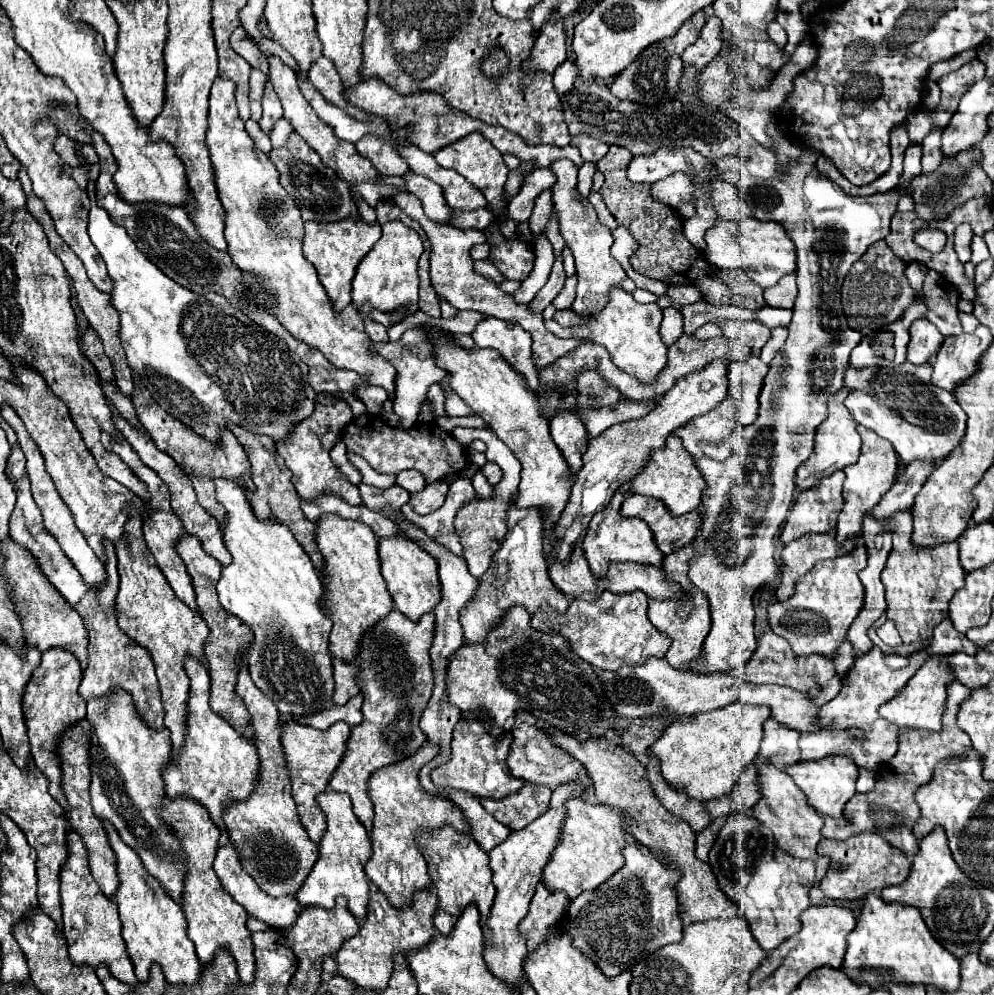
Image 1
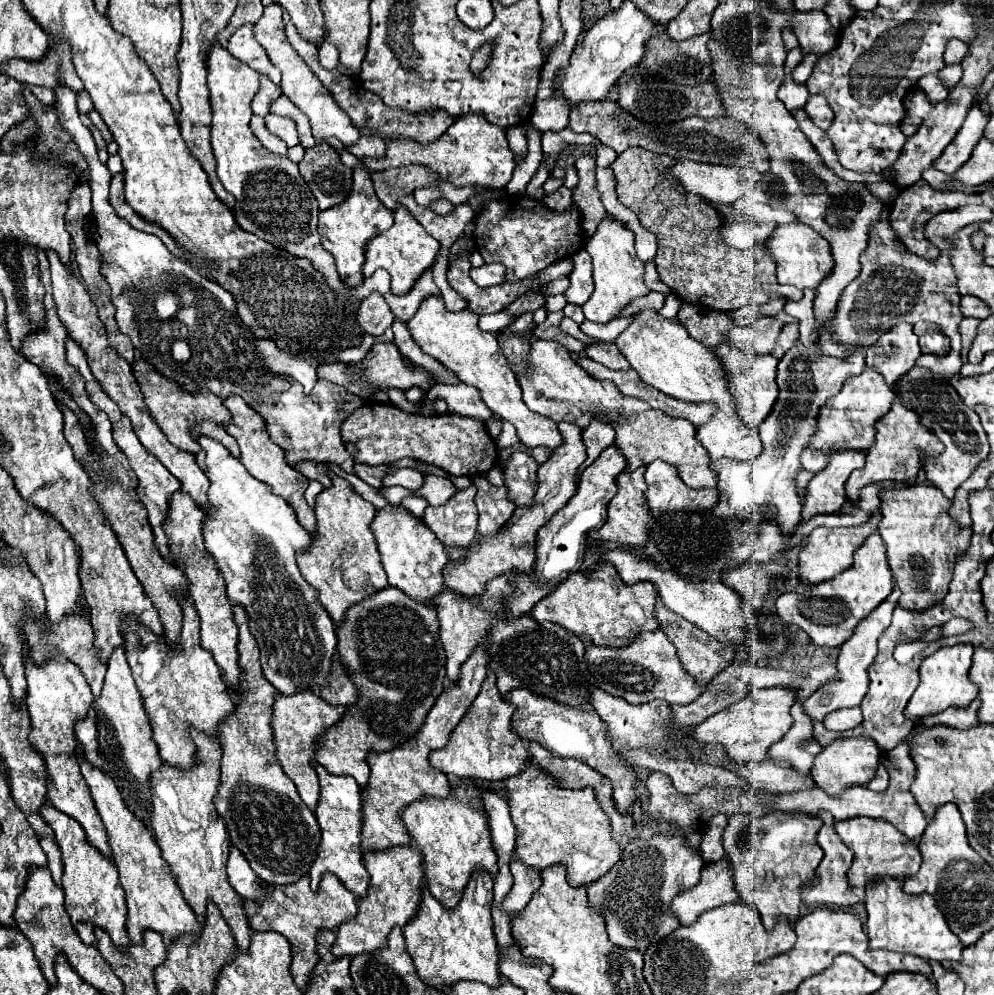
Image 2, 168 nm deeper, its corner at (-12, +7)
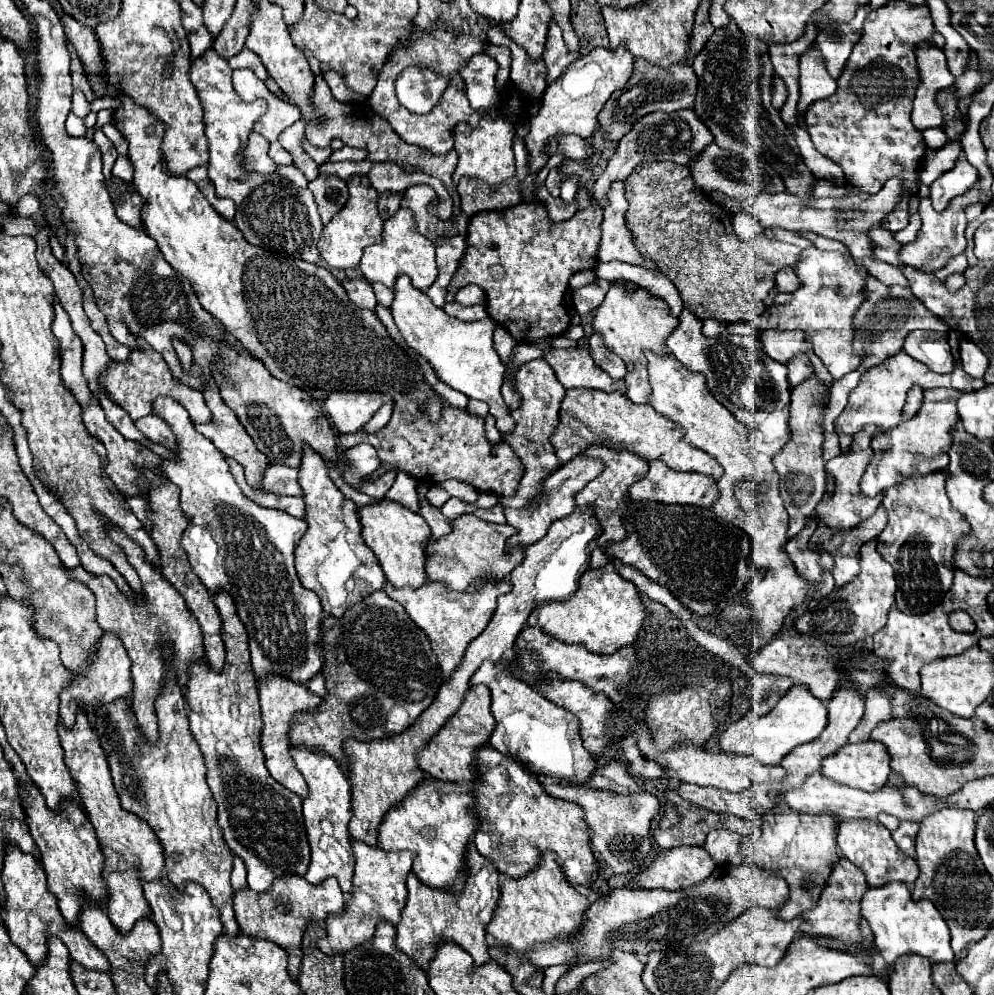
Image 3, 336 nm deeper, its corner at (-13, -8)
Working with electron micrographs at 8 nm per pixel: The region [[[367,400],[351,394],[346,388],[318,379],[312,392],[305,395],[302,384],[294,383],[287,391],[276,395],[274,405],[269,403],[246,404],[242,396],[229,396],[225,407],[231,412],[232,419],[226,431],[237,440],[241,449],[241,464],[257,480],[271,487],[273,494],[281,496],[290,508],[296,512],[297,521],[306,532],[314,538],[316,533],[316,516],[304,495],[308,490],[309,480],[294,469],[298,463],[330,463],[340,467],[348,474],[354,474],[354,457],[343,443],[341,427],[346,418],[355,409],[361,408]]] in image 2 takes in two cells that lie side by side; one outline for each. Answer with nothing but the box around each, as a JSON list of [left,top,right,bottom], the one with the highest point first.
[[252,379,367,474],[224,396,316,538]]

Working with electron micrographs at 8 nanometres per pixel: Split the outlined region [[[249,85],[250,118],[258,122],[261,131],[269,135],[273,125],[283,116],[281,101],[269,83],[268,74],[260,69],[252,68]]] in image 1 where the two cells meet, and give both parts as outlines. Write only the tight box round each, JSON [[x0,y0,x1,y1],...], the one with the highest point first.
[[250,68,268,122],[258,83,284,135]]

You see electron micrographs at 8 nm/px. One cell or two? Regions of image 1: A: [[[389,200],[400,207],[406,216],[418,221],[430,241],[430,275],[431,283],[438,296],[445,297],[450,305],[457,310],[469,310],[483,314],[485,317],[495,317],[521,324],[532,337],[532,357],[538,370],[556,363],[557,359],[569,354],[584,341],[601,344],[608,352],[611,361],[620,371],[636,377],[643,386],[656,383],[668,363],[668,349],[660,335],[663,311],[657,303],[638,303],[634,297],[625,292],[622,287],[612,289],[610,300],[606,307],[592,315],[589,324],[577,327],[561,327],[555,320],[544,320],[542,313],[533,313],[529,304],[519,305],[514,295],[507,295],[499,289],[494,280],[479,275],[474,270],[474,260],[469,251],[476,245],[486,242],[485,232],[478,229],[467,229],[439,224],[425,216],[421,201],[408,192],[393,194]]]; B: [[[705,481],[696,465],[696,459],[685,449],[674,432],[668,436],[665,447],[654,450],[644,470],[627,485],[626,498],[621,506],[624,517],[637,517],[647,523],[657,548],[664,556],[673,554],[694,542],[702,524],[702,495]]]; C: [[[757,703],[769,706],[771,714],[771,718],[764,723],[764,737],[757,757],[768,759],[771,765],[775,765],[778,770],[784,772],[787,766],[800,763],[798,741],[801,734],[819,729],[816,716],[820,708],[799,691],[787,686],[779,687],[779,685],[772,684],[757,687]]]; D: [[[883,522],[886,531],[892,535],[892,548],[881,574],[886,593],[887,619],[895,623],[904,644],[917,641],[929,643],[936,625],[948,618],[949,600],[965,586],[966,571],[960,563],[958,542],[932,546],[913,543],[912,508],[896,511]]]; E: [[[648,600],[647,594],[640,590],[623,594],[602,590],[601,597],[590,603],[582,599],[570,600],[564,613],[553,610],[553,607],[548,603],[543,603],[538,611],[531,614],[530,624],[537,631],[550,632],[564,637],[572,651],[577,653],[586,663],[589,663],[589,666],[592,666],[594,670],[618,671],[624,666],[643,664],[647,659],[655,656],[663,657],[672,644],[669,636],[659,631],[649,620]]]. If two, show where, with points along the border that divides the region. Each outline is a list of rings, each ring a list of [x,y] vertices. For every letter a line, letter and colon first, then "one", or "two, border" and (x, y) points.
A: two, border (545, 320), (543, 324), (557, 336), (561, 338), (576, 338), (583, 341)
B: two, border (627, 493), (633, 492), (655, 497), (672, 514), (676, 515), (688, 510), (700, 509)
C: two, border (771, 718), (787, 726), (802, 733)
D: one
E: one

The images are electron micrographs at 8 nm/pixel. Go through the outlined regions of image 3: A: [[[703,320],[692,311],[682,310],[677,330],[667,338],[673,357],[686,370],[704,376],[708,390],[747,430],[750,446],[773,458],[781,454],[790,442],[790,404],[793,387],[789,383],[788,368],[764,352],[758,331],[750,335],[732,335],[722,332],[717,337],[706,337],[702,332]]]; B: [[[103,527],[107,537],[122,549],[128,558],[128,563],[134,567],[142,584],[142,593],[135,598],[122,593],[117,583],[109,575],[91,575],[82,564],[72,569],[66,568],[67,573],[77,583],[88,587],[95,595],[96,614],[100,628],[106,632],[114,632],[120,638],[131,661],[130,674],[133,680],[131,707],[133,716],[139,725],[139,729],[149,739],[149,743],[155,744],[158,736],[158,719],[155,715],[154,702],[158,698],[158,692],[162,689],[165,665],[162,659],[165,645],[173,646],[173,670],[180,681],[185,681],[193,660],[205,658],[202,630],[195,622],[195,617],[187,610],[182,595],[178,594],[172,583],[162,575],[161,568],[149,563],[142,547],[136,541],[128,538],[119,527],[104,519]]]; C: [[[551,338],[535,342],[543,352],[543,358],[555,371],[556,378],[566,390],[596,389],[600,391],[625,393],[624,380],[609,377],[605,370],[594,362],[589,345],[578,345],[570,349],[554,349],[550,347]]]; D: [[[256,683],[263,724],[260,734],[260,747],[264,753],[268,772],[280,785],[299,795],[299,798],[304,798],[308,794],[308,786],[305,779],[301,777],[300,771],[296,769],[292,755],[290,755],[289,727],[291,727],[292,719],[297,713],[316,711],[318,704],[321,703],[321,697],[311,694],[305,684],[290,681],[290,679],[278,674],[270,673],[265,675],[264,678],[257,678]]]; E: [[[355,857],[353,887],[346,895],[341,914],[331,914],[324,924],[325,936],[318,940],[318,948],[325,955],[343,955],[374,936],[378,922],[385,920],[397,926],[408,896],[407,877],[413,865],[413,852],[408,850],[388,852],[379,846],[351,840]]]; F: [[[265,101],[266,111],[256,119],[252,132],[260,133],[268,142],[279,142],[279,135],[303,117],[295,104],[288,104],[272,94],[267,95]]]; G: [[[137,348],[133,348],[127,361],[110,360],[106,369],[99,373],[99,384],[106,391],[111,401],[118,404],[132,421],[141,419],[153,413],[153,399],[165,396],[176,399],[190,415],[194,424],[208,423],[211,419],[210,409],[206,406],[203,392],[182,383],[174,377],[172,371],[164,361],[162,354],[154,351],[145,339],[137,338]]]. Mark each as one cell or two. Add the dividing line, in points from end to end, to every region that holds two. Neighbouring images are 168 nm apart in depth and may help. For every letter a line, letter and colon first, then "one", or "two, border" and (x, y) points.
A: one
B: one
C: one
D: one
E: one
F: one
G: one

